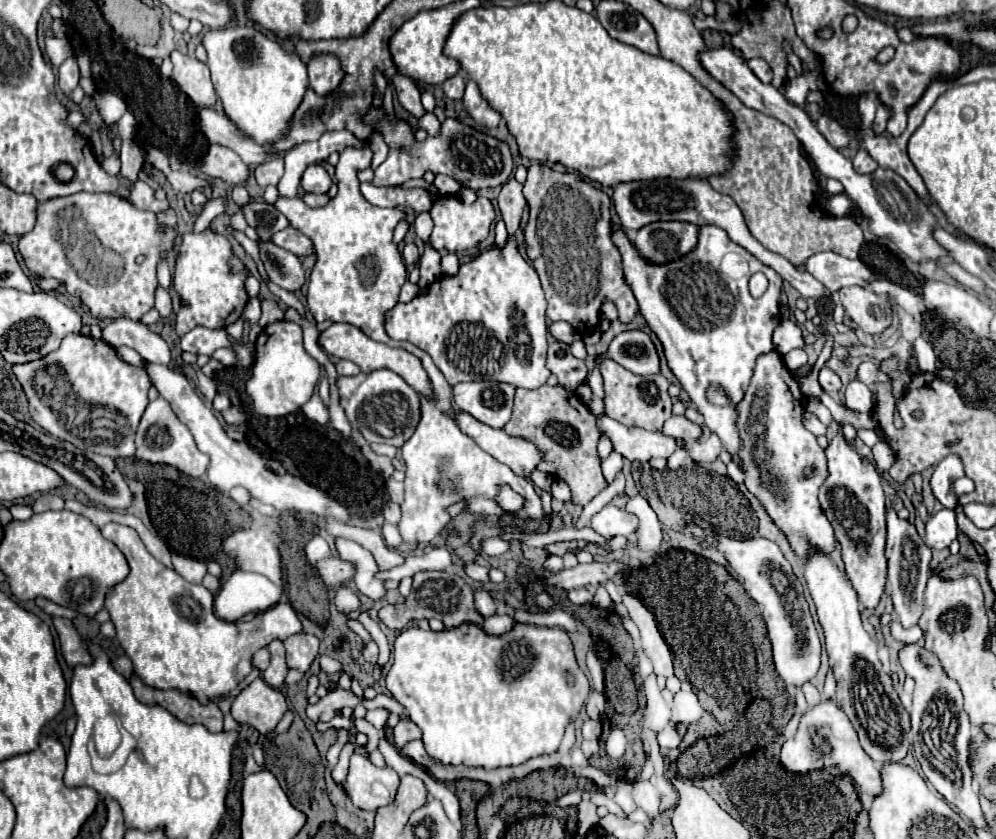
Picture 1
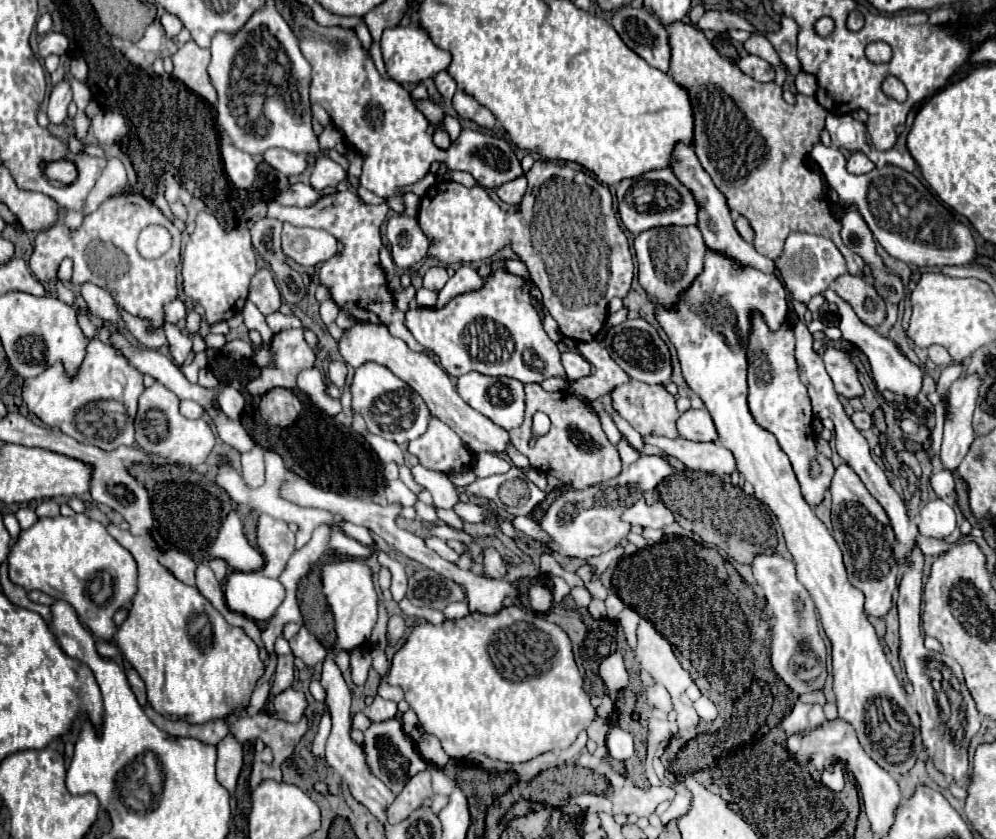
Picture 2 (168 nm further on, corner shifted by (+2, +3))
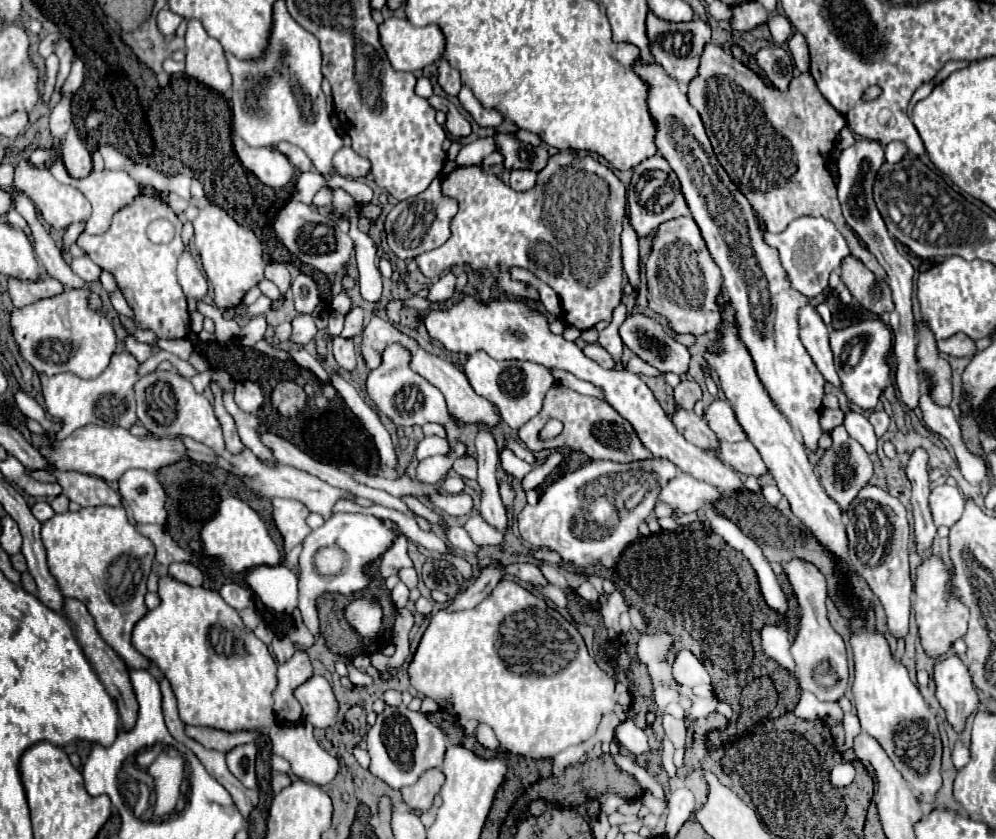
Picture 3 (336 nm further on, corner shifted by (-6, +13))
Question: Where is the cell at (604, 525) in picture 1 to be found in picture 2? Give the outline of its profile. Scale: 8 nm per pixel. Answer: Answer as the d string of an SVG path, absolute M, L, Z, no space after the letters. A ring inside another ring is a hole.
M638 501L622 513L622 521L630 523L630 525L642 525L642 527L658 529L658 527L674 523L674 517L672 517L672 511L662 501L654 501L652 505Z

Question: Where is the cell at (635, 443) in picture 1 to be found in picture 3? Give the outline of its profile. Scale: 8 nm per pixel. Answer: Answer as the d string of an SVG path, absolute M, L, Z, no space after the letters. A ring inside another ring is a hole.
M724 441L720 445L720 453L718 457L730 465L734 471L744 473L744 475L766 475L768 467L764 465L760 453L756 451L756 447L750 441L740 441L740 443L728 443Z

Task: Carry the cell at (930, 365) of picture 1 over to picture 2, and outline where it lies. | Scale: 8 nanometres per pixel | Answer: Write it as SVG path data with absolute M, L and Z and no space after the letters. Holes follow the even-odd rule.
M932 345L932 347L928 349L928 357L930 357L936 365L940 365L940 367L946 367L946 365L952 363L948 351L946 351L944 347L940 347L940 345Z

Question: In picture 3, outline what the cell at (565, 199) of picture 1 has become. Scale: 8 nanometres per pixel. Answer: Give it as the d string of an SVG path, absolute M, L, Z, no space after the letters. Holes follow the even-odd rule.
M572 151L552 155L546 169L538 173L538 181L530 191L518 193L494 173L482 171L480 165L456 167L442 179L442 191L454 197L460 205L458 215L452 221L452 237L446 245L422 253L416 257L418 269L428 279L436 279L442 273L470 265L472 271L484 271L496 279L500 293L510 299L528 301L528 283L510 277L512 267L522 267L534 273L540 281L548 283L562 301L564 319L568 325L584 331L594 327L598 321L612 321L612 311L622 301L622 217L626 213L626 187L614 175L614 171L596 159L580 159Z

